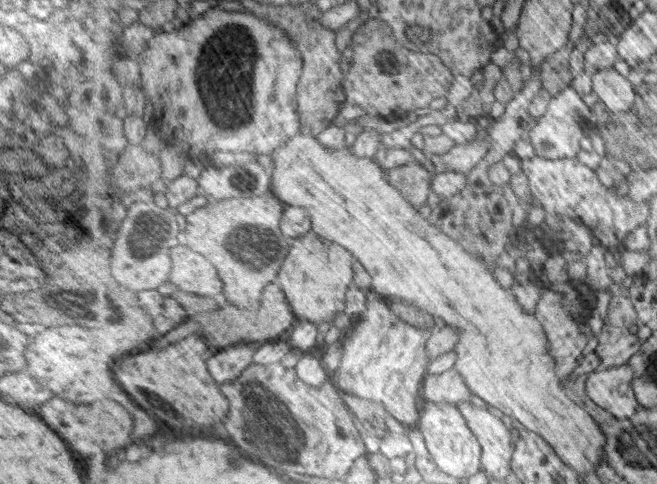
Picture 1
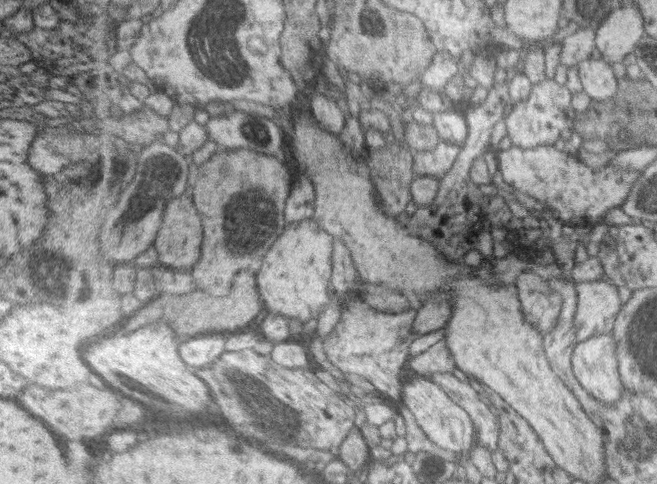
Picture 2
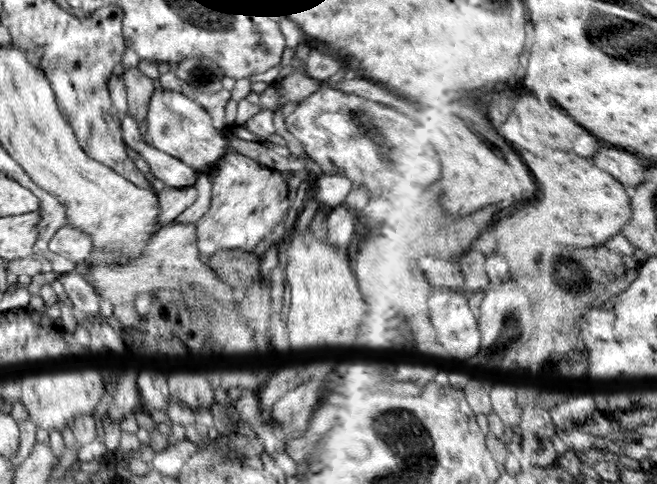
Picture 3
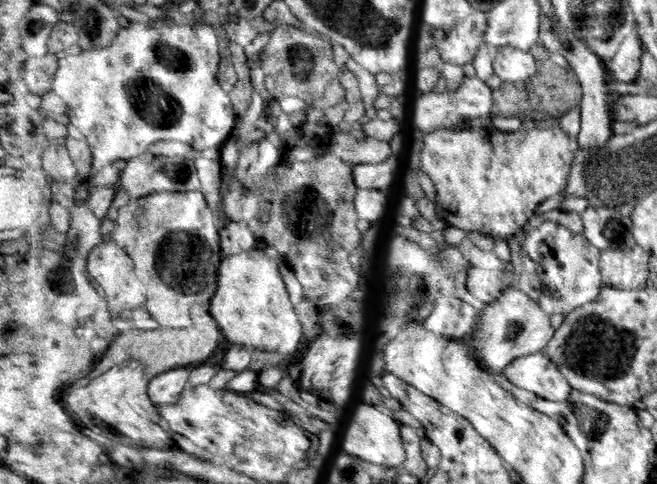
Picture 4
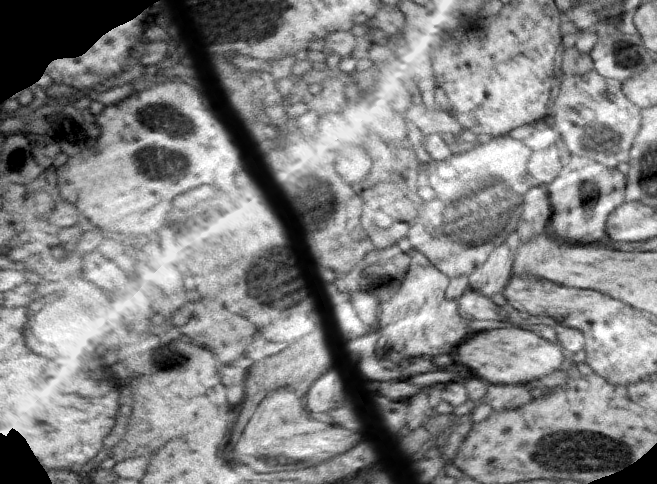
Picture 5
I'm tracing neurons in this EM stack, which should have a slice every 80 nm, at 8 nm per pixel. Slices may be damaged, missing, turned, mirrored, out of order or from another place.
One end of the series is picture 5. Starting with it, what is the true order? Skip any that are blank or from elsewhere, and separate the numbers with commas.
5, 4, 3, 2, 1

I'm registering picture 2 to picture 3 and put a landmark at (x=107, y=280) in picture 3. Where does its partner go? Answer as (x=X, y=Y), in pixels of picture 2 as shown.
(x=498, y=268)

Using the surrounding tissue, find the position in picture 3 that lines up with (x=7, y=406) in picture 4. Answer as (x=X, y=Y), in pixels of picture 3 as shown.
(x=591, y=190)

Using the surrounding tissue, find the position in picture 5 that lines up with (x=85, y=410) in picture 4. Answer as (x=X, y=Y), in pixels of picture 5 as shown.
(x=251, y=457)

